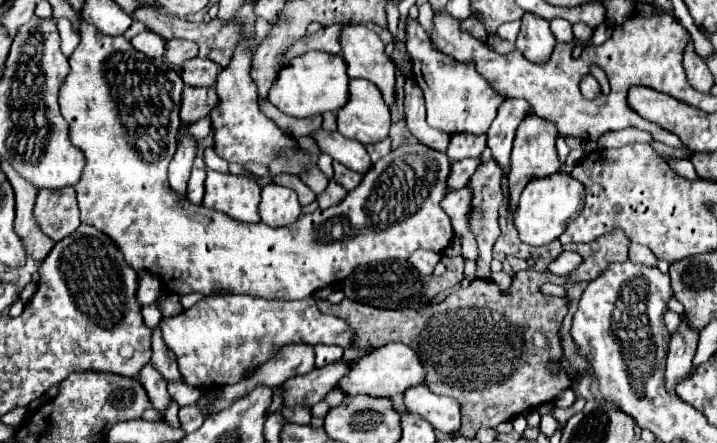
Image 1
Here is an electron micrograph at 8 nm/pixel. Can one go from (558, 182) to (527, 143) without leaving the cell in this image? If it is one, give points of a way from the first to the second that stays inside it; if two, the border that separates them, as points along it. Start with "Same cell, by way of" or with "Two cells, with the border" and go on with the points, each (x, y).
Two cells, with the border (513, 217), (523, 189), (533, 179), (542, 179), (560, 171)

